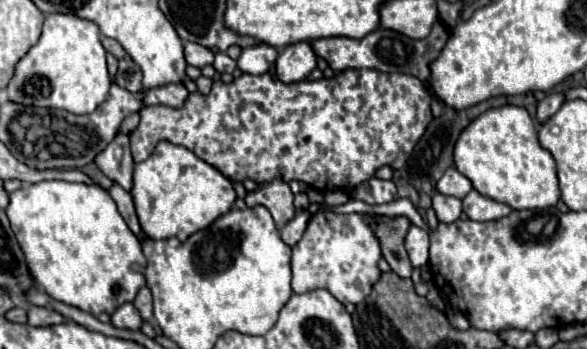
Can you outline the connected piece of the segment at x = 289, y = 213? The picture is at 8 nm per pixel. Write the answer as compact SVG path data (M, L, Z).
M276 177L270 183L260 183L258 191L248 191L244 201L248 207L264 205L272 213L278 227L286 225L294 217L294 193L282 177Z

